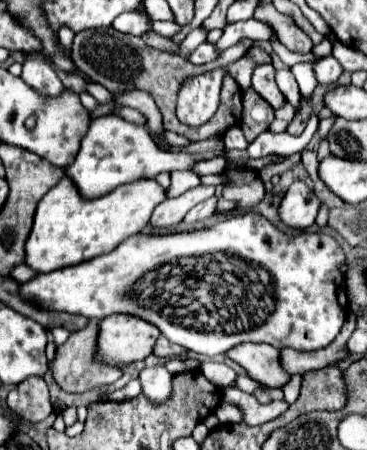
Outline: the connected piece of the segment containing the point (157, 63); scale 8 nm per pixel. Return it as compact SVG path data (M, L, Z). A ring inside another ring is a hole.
M112 26L108 28L90 28L90 30L82 30L74 36L74 44L72 44L72 60L78 66L78 70L90 78L92 82L102 84L106 90L110 90L112 94L124 94L130 90L144 90L148 94L152 94L152 98L156 100L162 116L164 116L164 128L166 130L174 130L190 140L204 140L210 138L214 134L224 134L232 124L236 124L240 120L240 112L242 106L238 102L236 90L230 90L224 86L222 90L222 98L220 98L220 112L222 112L222 122L206 122L198 128L186 126L176 118L176 96L178 96L178 86L182 84L184 78L194 76L194 74L202 74L214 68L226 68L230 64L238 61L252 47L252 40L244 39L238 44L224 50L220 57L210 62L210 64L202 64L202 66L194 66L190 60L184 60L180 56L174 54L166 54L162 50L154 50L150 48L140 36L132 36L132 34L122 34L118 30L114 30Z

